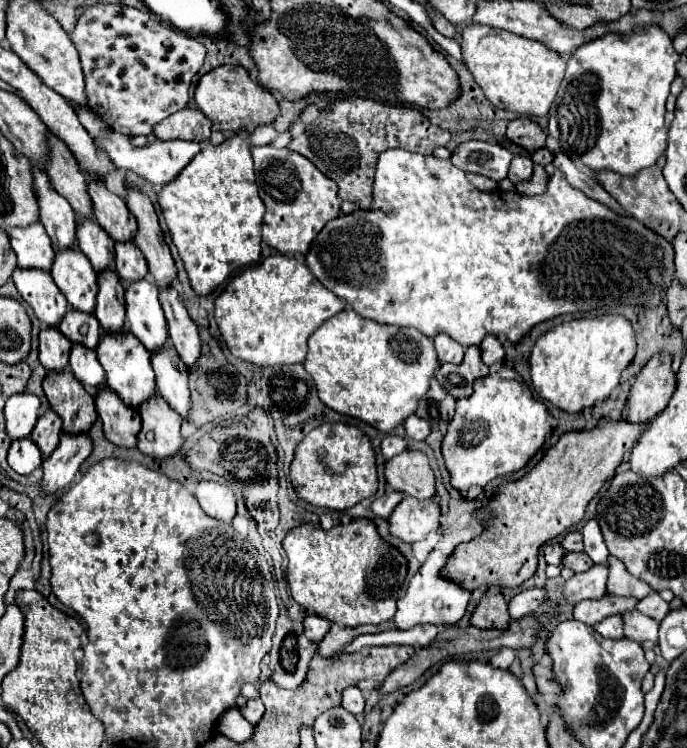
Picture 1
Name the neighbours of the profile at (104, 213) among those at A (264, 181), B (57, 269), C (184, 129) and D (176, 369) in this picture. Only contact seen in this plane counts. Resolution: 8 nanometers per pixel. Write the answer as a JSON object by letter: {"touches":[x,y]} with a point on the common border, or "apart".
{"A":"apart","B":"apart","C":"apart","D":"apart"}

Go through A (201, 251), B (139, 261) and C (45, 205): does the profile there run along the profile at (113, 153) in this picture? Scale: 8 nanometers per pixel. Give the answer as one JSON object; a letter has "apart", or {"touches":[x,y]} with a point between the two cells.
{"A":{"touches":[183,169]},"B":"apart","C":"apart"}

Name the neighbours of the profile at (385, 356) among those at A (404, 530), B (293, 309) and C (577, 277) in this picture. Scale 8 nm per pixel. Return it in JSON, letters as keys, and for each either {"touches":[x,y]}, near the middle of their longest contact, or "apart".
{"A":"apart","B":{"touches":[317,329]},"C":{"touches":[389,324]}}

